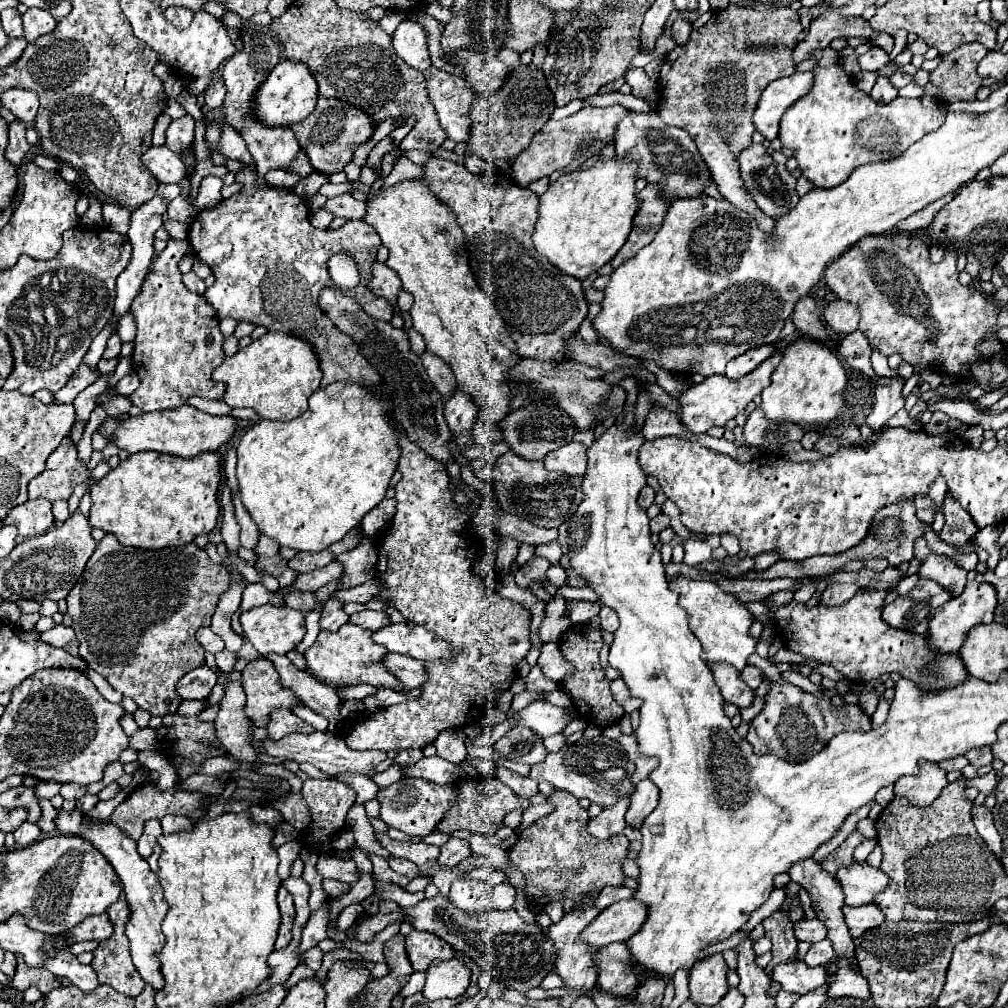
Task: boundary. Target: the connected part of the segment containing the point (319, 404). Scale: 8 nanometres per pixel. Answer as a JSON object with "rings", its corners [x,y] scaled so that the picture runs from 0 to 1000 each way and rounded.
{"rings":[[[334,378],[334,380],[324,382],[322,386],[320,384],[314,386],[309,392],[309,396],[307,396],[307,406],[301,412],[297,412],[295,416],[291,416],[287,420],[259,416],[257,420],[253,420],[239,434],[239,439],[235,443],[235,453],[237,453],[237,457],[235,457],[235,473],[237,473],[237,485],[239,485],[241,501],[249,509],[249,513],[255,519],[257,527],[261,527],[269,535],[275,535],[275,539],[279,543],[289,543],[289,545],[295,545],[295,547],[320,547],[322,543],[326,543],[326,541],[334,539],[336,535],[340,535],[340,531],[344,527],[356,523],[360,511],[382,495],[386,477],[388,477],[388,473],[390,473],[390,469],[394,465],[396,453],[398,453],[398,445],[396,445],[396,439],[394,439],[396,438],[396,426],[392,424],[390,408],[392,408],[390,390],[388,390],[388,386],[382,380],[378,380],[376,384],[366,386],[366,384],[360,384],[358,380],[340,380],[340,378]]]}

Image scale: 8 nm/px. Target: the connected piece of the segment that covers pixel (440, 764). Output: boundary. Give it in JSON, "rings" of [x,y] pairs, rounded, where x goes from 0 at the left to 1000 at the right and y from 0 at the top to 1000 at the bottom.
{"rings":[[[434,749],[432,751],[420,751],[412,759],[396,761],[396,763],[402,771],[416,771],[416,773],[424,773],[424,775],[434,777],[434,779],[447,779],[457,771],[455,759],[441,755]]]}

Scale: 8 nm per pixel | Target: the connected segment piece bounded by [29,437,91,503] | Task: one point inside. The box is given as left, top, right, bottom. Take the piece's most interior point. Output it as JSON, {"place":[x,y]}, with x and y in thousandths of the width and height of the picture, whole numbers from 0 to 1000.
{"place":[63,468]}

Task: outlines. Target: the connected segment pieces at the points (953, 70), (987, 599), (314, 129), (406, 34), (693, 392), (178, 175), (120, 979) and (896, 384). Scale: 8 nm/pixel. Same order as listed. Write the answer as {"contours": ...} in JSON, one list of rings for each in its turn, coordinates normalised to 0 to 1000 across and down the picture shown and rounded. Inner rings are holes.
{"contours":[[[[959,43],[934,57],[932,66],[924,72],[924,82],[934,86],[932,100],[936,104],[945,100],[967,100],[967,92],[975,78],[969,74],[971,61],[979,55],[973,43]]],[[[959,576],[957,586],[951,592],[941,594],[936,602],[932,602],[932,606],[928,606],[926,614],[922,616],[922,628],[920,628],[922,644],[926,648],[930,648],[930,646],[932,648],[949,648],[963,622],[985,616],[987,600],[989,600],[989,588],[987,588],[985,580],[981,580],[977,576]]],[[[316,96],[313,110],[305,118],[297,122],[289,122],[287,126],[293,132],[297,144],[307,154],[311,168],[320,174],[330,174],[340,170],[340,166],[350,158],[352,148],[362,140],[366,140],[374,128],[372,118],[368,118],[366,114],[360,114],[360,110],[356,110],[354,106],[348,106],[346,102],[340,102],[336,98],[324,98],[324,96]]],[[[402,19],[394,27],[394,31],[390,33],[390,47],[406,66],[414,70],[422,70],[424,66],[428,66],[424,31],[414,21]]],[[[769,350],[753,366],[745,368],[741,374],[735,374],[731,378],[727,378],[719,372],[705,372],[697,380],[684,384],[674,394],[674,404],[676,404],[674,418],[676,418],[676,422],[688,432],[695,432],[695,430],[701,430],[701,426],[705,426],[705,424],[719,422],[723,416],[727,416],[731,410],[735,410],[747,398],[749,392],[753,392],[763,382],[763,374],[765,374],[769,362],[773,360],[773,356],[775,356],[775,350]]],[[[160,144],[160,146],[150,146],[148,150],[144,150],[140,154],[140,160],[156,176],[158,182],[176,182],[182,188],[180,193],[188,195],[188,186],[189,184],[188,184],[186,168],[184,168],[178,154],[174,154],[164,144]]],[[[122,888],[118,890],[118,894],[114,894],[108,902],[106,908],[110,910],[112,916],[112,928],[104,934],[100,934],[96,938],[96,941],[92,943],[92,953],[90,959],[94,961],[98,975],[106,975],[110,977],[114,983],[128,987],[128,989],[136,989],[142,981],[144,981],[144,973],[138,969],[138,965],[134,963],[132,955],[130,955],[130,943],[128,943],[128,936],[126,936],[126,928],[124,928],[124,918],[126,918],[126,896],[122,892]]],[[[888,372],[888,374],[870,374],[870,400],[864,408],[864,412],[860,414],[860,422],[868,428],[868,432],[874,430],[874,426],[878,424],[880,416],[886,414],[892,406],[896,406],[898,396],[896,396],[896,382],[898,376]]]]}

